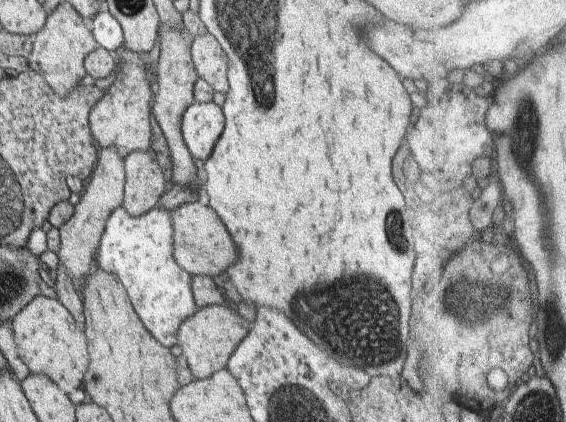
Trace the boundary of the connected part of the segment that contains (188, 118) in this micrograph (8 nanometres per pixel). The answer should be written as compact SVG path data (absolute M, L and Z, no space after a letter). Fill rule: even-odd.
M194 102L182 116L181 131L194 159L204 162L212 153L225 126L221 107L212 102Z

